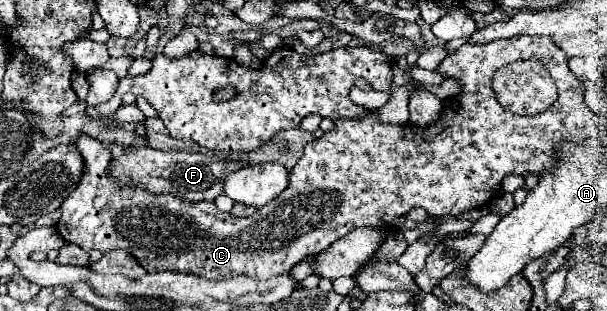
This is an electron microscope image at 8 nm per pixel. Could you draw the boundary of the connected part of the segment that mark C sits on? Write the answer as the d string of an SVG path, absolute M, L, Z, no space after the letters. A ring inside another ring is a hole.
M517 35L511 39L497 39L483 45L467 43L461 45L453 55L447 55L443 59L443 63L439 65L439 73L443 73L445 77L455 77L463 83L463 91L455 97L455 101L459 103L459 111L443 109L441 119L425 129L409 125L383 125L375 119L371 111L367 111L367 115L361 119L337 119L333 131L323 133L321 139L315 139L305 147L303 157L291 169L289 187L277 199L257 209L257 213L251 217L233 217L231 213L219 211L215 203L185 203L175 195L153 195L145 189L119 187L113 179L105 175L105 169L111 161L109 147L83 133L75 141L85 159L83 177L75 191L63 201L61 219L55 227L67 243L75 243L85 251L97 249L105 253L111 249L125 249L149 273L195 273L207 279L229 279L245 273L259 279L269 279L273 275L289 271L307 255L325 251L333 241L345 237L355 227L377 227L383 231L393 231L395 219L399 215L407 215L413 207L423 207L429 215L459 215L469 209L481 207L501 191L501 179L505 175L541 175L545 169L553 167L553 153L561 139L583 141L589 137L591 111L583 101L583 85L569 69L567 55L549 37ZM519 59L541 61L549 69L549 75L559 89L557 101L543 113L531 117L521 117L505 111L497 103L491 85L497 69Z

